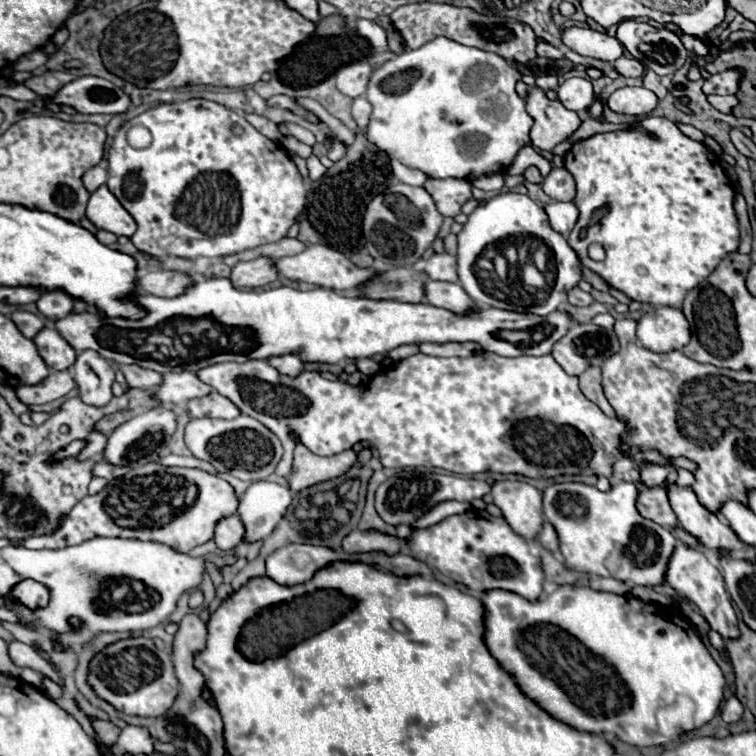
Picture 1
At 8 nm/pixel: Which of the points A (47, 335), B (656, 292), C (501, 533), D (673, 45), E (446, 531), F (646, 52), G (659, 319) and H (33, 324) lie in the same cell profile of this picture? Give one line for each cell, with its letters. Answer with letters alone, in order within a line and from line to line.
A
B
C E
D F
G
H

